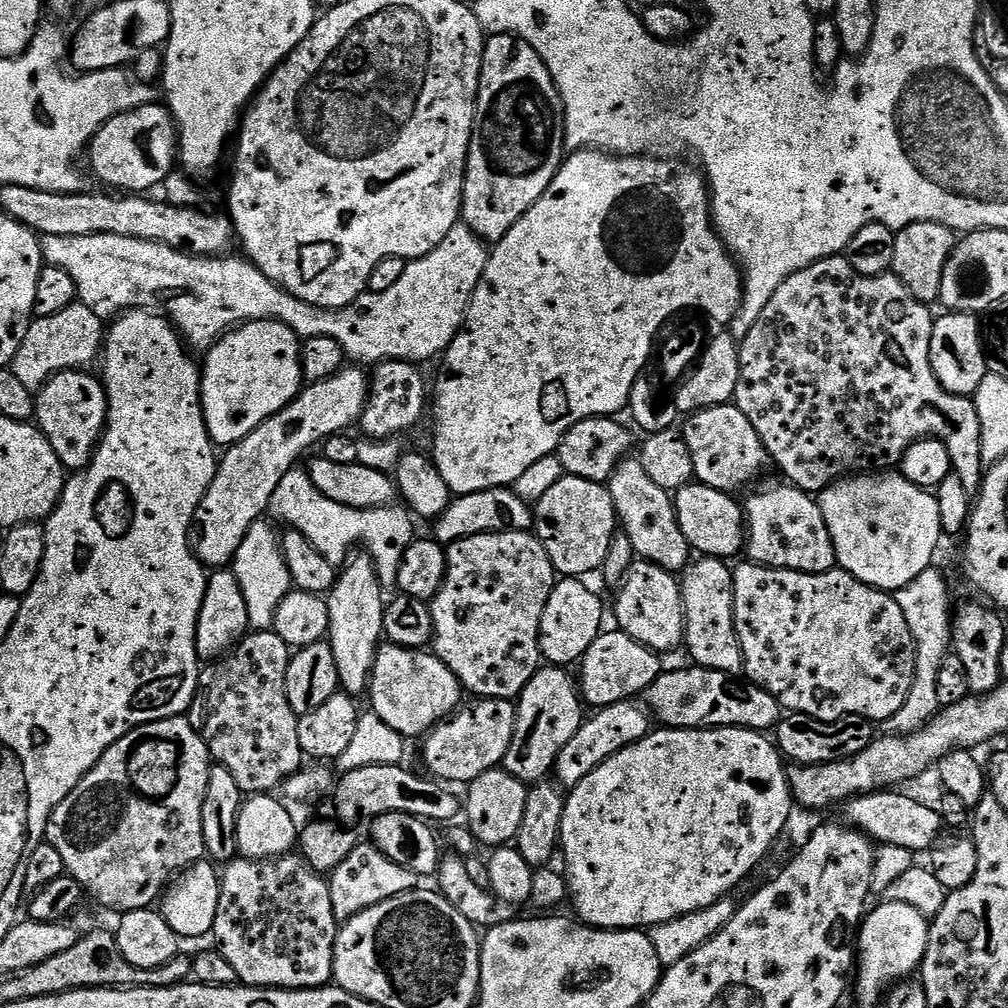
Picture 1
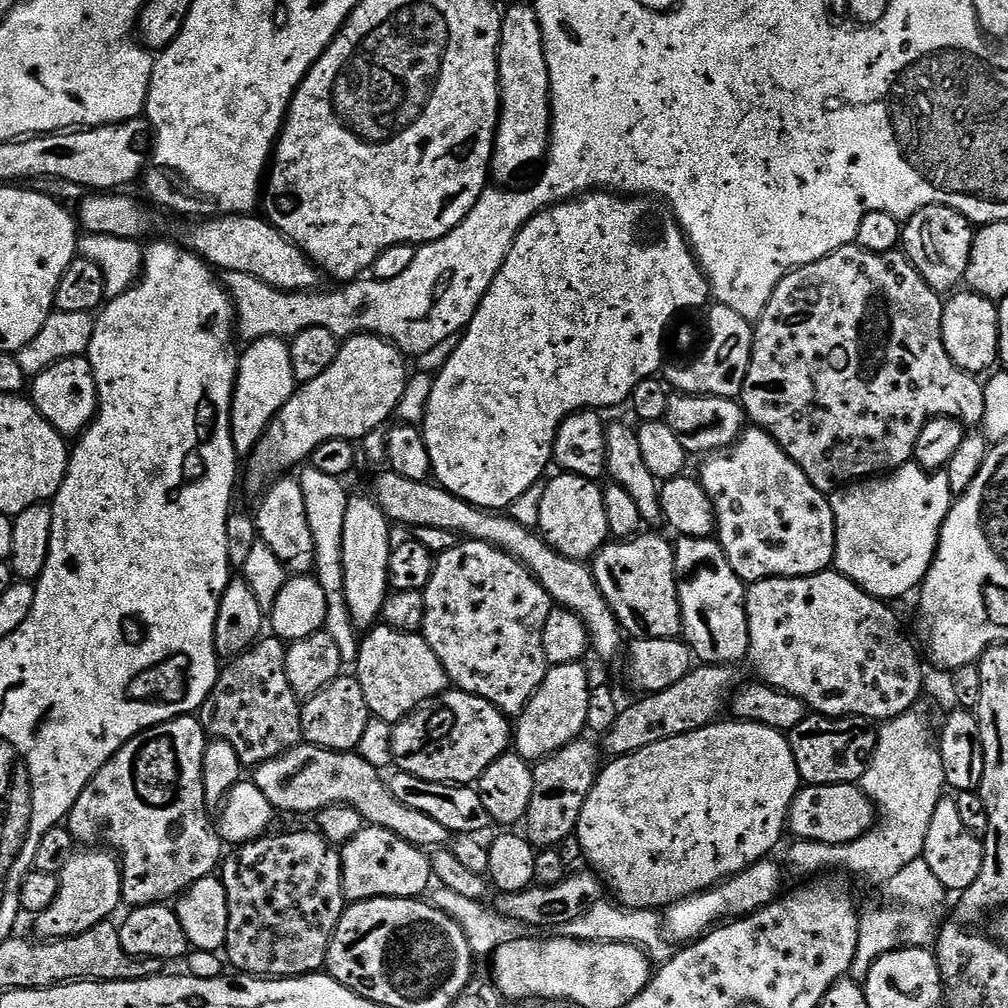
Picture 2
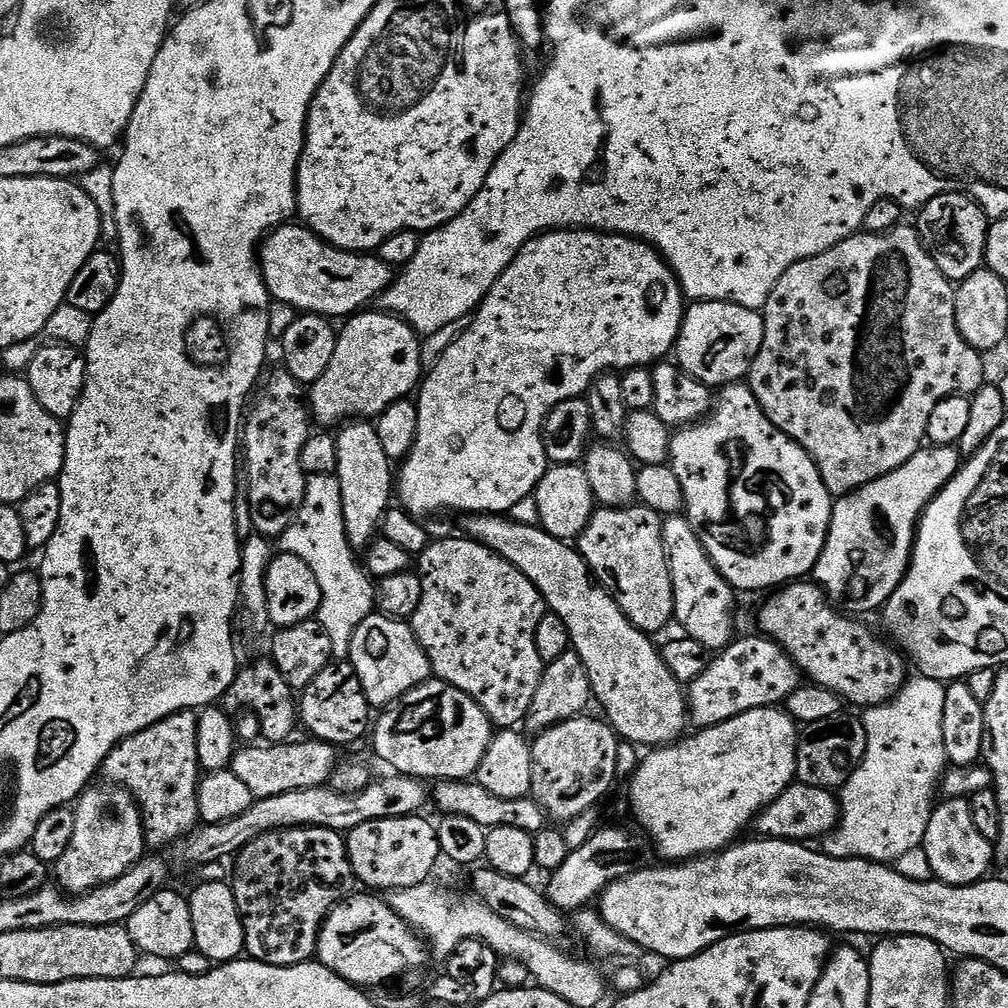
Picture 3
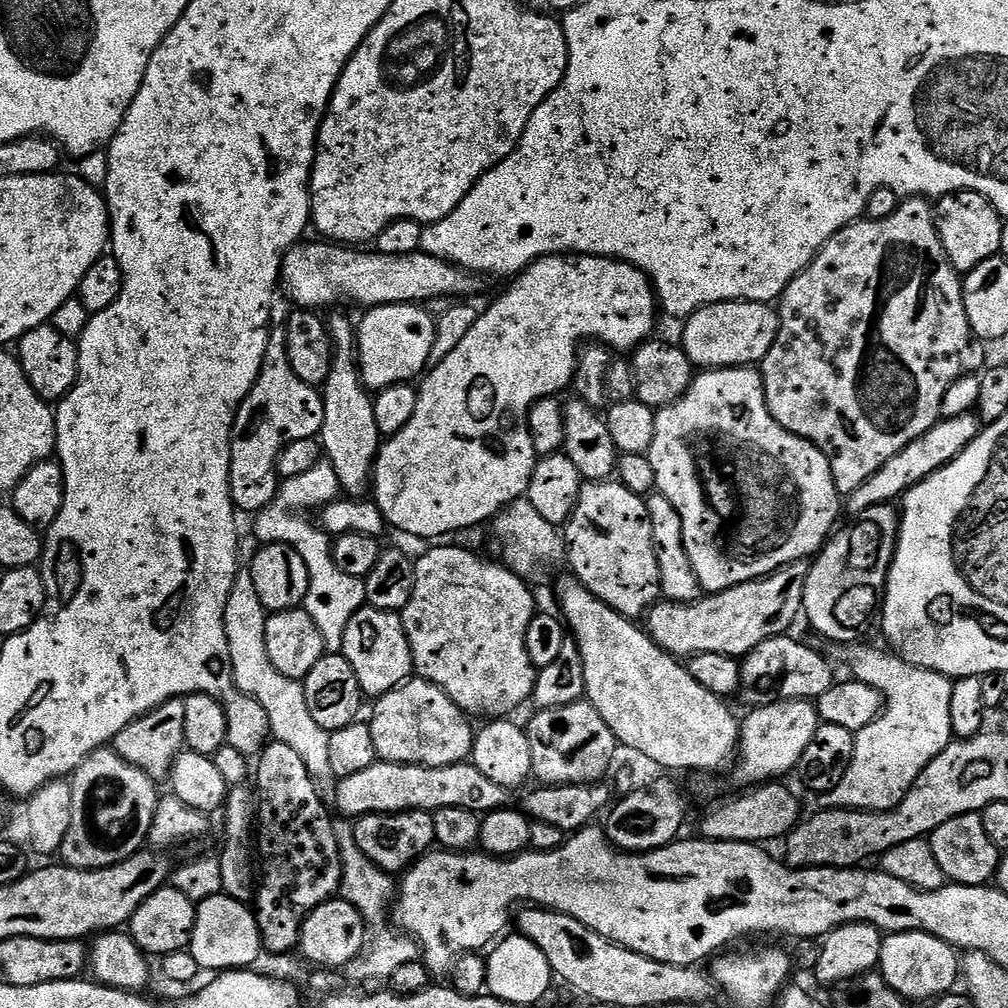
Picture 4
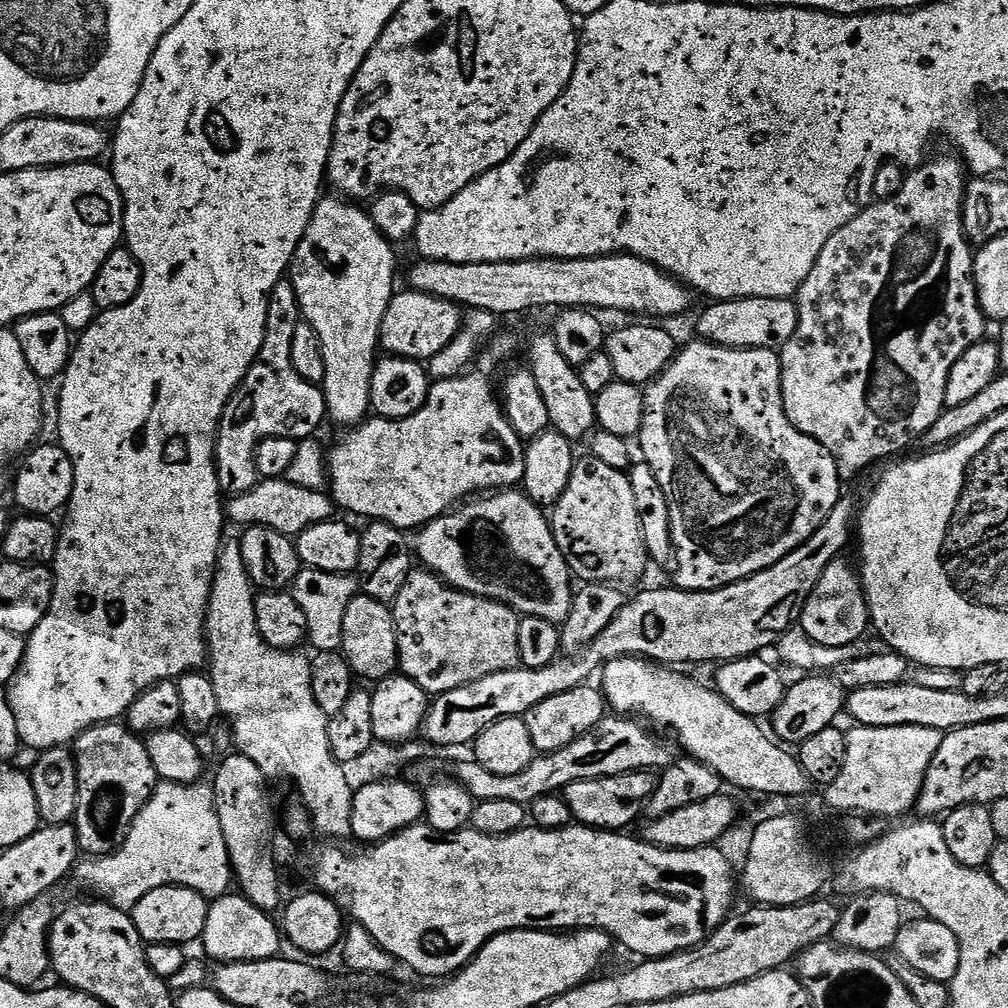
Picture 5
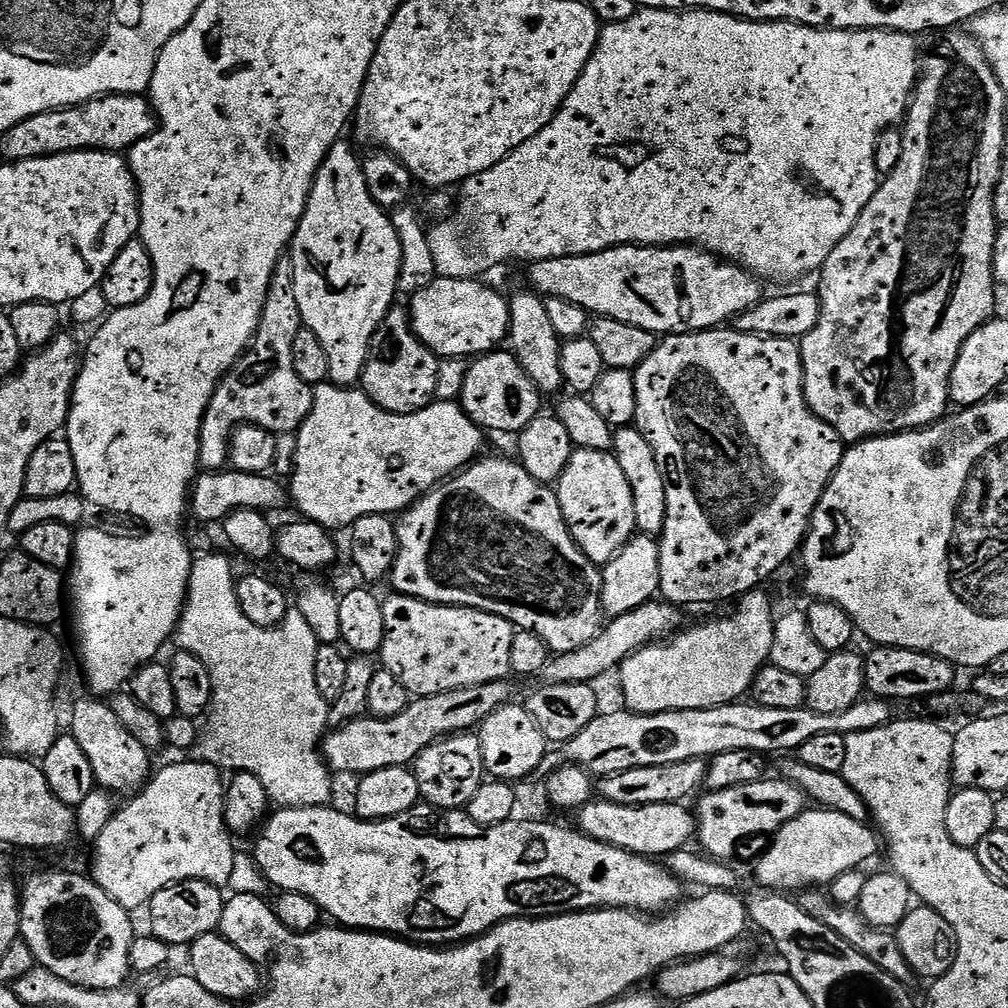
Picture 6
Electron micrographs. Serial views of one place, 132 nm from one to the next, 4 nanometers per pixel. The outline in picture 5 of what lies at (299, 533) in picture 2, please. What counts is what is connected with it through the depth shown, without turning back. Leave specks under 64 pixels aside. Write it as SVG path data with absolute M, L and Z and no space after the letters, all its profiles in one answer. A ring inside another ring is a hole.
M285 278L278 286L274 286L272 297L268 299L266 310L266 334L262 342L262 350L246 374L246 378L236 387L236 393L230 398L226 410L220 419L220 433L216 436L216 473L218 486L225 497L241 496L260 483L262 477L256 465L256 447L266 438L290 438L297 442L317 435L320 423L325 423L328 407L324 401L324 393L317 385L306 382L298 370L294 370L294 362L290 362L290 342L294 342L294 330L302 323L300 303L291 279Z

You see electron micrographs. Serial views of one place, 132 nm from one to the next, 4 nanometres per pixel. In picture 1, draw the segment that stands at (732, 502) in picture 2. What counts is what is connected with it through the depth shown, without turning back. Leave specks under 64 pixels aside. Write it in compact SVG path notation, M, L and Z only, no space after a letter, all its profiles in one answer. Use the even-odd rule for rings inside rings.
M783 482L773 492L756 492L746 500L746 553L752 562L763 562L773 568L794 568L799 572L831 572L837 567L832 535L826 526L819 503L803 488Z

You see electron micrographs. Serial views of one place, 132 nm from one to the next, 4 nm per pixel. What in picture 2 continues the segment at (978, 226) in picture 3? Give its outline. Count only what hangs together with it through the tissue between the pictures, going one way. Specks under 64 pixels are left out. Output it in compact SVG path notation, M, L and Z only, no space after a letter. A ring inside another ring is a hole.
M931 204L919 208L903 225L902 251L934 291L948 294L959 289L964 280L970 262L973 235L972 221L967 220L961 212L945 204Z

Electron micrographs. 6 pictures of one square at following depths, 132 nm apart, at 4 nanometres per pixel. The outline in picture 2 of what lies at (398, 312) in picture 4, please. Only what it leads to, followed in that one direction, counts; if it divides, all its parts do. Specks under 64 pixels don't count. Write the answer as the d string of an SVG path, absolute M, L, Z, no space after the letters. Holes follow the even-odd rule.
M371 334L347 337L341 343L330 367L322 370L322 374L318 374L318 378L314 378L310 383L297 387L296 393L288 399L286 406L282 406L280 413L269 424L268 431L252 449L246 460L249 490L259 493L269 483L270 478L287 473L284 471L295 464L303 465L311 457L313 450L322 442L330 442L330 438L360 442L367 432L374 431L379 424L387 425L393 419L392 411L399 406L400 399L408 388L408 368L404 363L404 353L391 340Z

